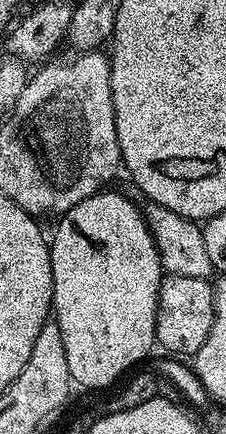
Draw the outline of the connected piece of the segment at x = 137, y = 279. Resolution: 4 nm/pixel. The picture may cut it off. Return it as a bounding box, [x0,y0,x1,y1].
[49,190,163,388]

